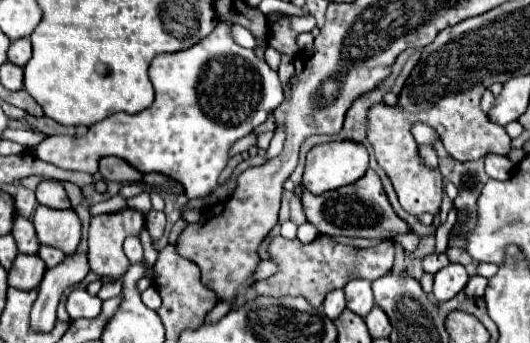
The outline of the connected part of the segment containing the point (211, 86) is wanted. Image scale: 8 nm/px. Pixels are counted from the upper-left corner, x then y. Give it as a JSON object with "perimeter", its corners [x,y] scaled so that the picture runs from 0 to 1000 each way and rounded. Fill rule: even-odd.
{"perimeter":[[[411,61],[408,85],[366,137],[340,155],[294,166],[283,190],[283,236],[291,248],[294,289],[268,329],[208,335],[166,370],[166,388],[155,399],[91,399],[87,411],[64,429],[64,452],[87,475],[109,481],[113,493],[162,499],[170,510],[185,499],[185,469],[192,458],[211,452],[234,464],[264,504],[306,504],[343,534],[355,580],[385,580],[400,569],[411,545],[411,510],[430,475],[430,434],[438,429],[438,417],[475,388],[487,364],[494,364],[506,347],[506,335],[536,294],[525,213],[513,207],[498,172],[483,166],[475,143],[460,143],[445,120],[438,120],[434,79],[438,61]]]}

